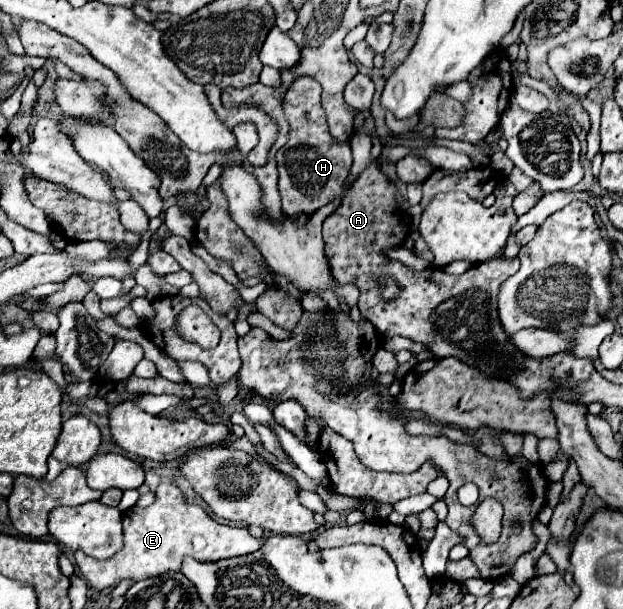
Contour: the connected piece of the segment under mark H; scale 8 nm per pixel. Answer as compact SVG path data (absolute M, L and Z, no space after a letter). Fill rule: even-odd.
M297 77L283 97L283 115L289 123L289 143L277 151L277 169L279 169L279 193L283 201L283 211L293 217L297 213L313 213L327 205L335 195L341 193L341 187L347 179L351 167L351 145L333 141L325 111L319 103L321 85L311 77Z

